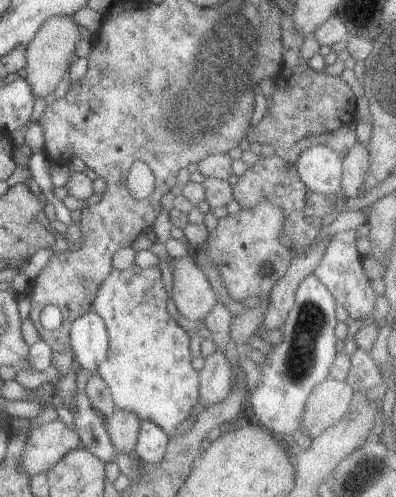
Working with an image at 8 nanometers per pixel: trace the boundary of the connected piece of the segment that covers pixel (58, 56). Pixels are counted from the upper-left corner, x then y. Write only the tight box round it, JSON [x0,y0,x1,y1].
[21,16,80,98]

